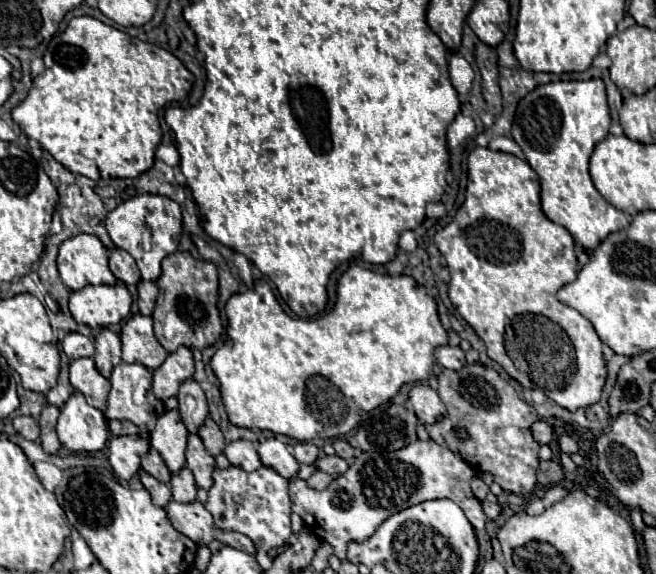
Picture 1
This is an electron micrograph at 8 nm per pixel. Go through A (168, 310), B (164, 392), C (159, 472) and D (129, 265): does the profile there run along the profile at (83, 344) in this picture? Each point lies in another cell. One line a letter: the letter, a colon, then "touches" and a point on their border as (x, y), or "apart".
A: apart
B: apart
C: apart
D: apart

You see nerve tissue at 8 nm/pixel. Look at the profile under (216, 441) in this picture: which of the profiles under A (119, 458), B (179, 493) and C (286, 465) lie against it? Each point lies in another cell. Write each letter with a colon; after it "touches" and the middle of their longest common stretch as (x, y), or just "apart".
A: apart
B: apart
C: apart

